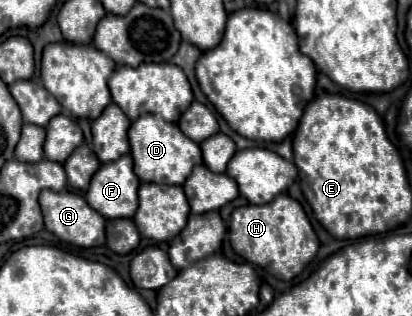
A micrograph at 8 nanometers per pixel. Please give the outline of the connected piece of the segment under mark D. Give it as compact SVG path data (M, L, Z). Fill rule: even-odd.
M143 115L129 127L129 143L131 155L135 161L135 173L145 183L159 185L183 185L183 181L191 175L195 165L201 165L201 149L195 141L185 137L175 123L163 121L155 115Z

